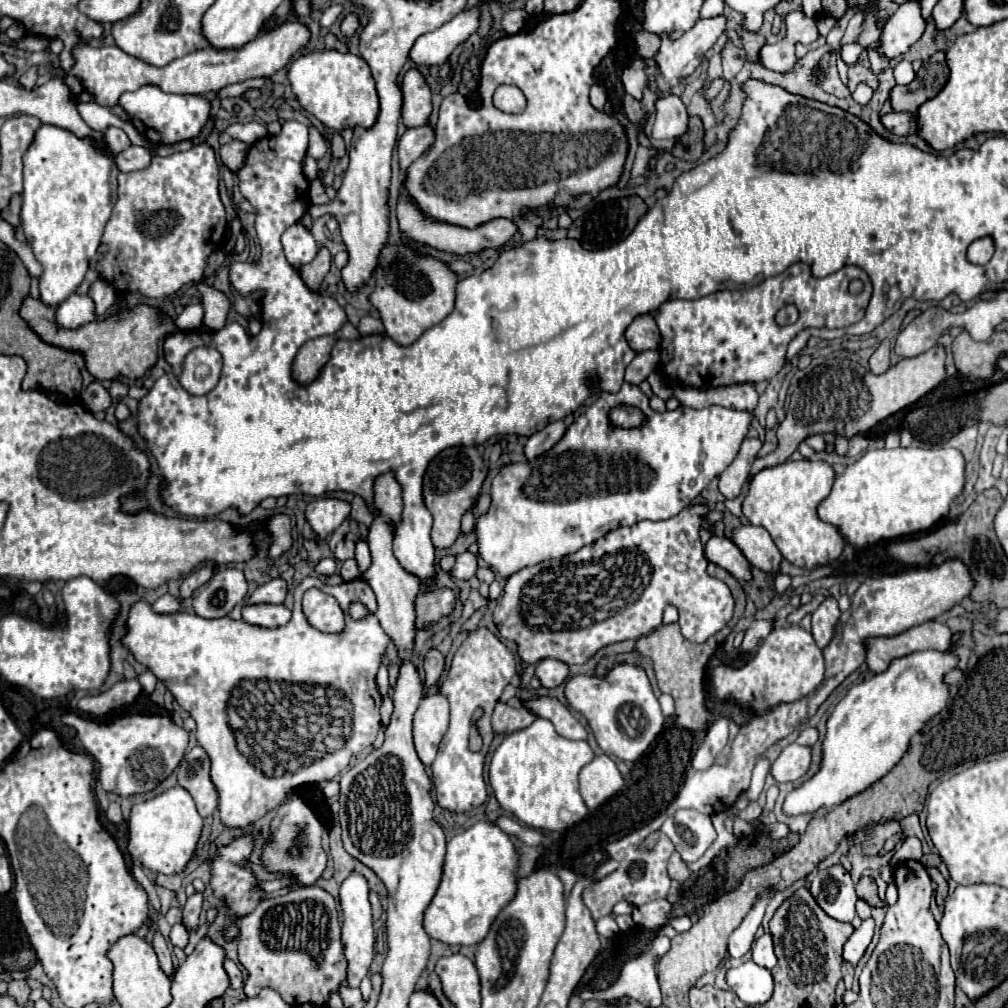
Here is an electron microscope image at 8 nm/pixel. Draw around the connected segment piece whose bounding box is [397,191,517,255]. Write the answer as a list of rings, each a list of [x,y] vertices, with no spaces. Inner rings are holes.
[[[401,191],[399,195],[399,205],[397,205],[397,217],[399,217],[399,229],[401,233],[411,239],[417,241],[421,245],[429,245],[435,247],[439,251],[447,251],[447,253],[457,253],[457,255],[465,255],[465,253],[477,253],[489,247],[501,247],[505,245],[517,231],[517,225],[511,219],[491,219],[487,223],[481,225],[481,229],[463,229],[457,225],[449,225],[449,223],[439,223],[433,221],[429,217],[425,217],[419,207],[413,203],[411,197],[407,197],[405,191]]]

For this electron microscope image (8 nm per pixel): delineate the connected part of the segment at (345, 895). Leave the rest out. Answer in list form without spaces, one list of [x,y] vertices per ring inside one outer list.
[[[351,871],[345,881],[341,883],[339,891],[339,901],[341,901],[341,915],[343,915],[343,949],[347,957],[347,985],[349,987],[359,987],[361,979],[369,973],[369,965],[373,959],[373,921],[371,921],[371,903],[369,903],[369,883],[367,879]]]

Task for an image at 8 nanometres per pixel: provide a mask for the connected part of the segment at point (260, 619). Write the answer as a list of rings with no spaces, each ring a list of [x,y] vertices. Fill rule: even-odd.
[[[257,603],[257,605],[245,605],[243,607],[243,621],[259,625],[259,627],[281,627],[291,619],[291,611],[279,603],[279,605],[269,605],[269,603]]]

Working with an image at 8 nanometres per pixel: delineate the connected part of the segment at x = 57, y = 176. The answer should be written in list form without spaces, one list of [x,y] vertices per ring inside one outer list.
[[[43,125],[23,155],[21,225],[43,267],[39,299],[47,307],[61,305],[81,285],[117,201],[117,175],[115,163],[93,147],[93,139],[81,139],[53,125]]]

